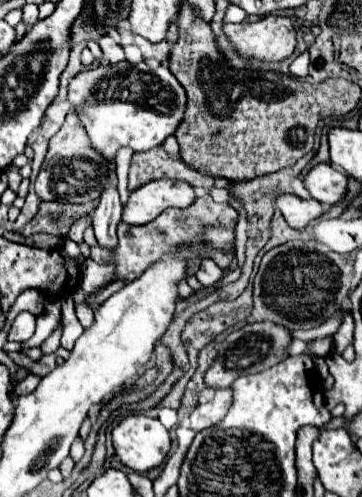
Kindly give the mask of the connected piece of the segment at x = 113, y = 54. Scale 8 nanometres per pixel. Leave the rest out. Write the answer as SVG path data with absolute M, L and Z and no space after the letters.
M102 36L102 38L98 40L98 44L100 44L104 56L110 60L110 64L118 64L118 62L124 62L124 60L126 60L126 54L124 54L122 46L120 46L114 38Z

